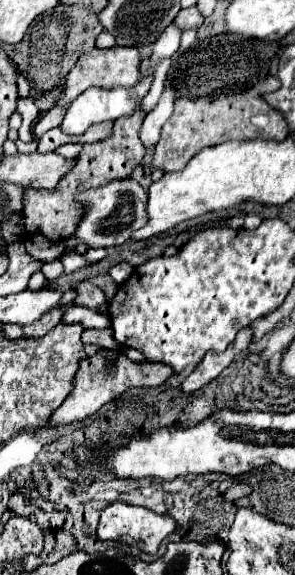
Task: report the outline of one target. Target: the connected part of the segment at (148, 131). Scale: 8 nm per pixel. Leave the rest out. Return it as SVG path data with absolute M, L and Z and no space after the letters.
M167 81L157 107L143 121L143 145L145 147L151 147L151 145L155 145L159 141L161 127L173 113L175 96L175 88L171 87L171 83Z

